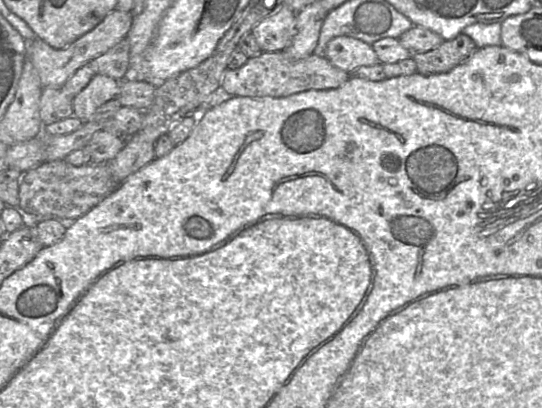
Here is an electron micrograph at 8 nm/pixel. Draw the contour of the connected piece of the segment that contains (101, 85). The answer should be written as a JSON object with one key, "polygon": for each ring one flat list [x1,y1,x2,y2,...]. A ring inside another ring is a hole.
{"polygon":[[95,74,88,85,73,98,73,113,83,123,109,100,118,97,120,81,102,74]]}

